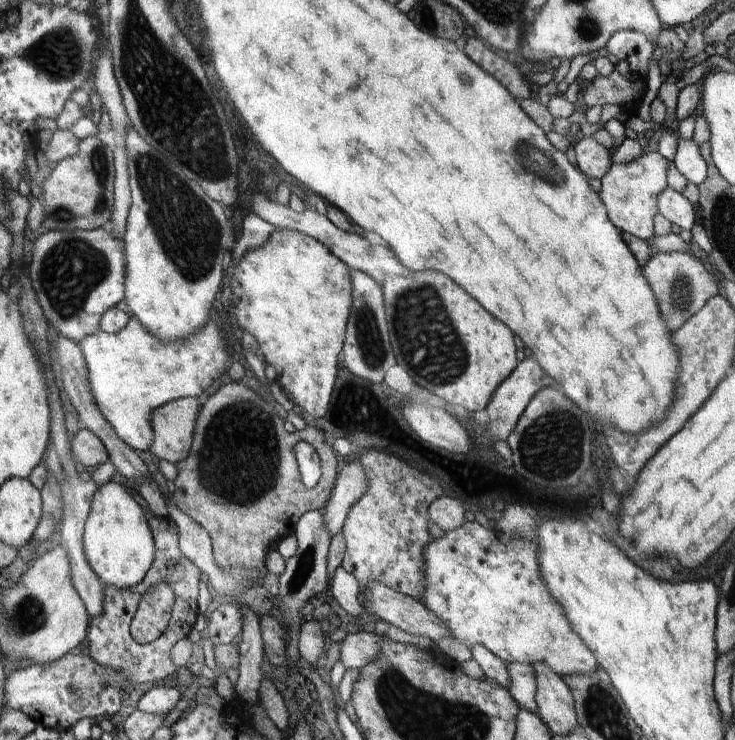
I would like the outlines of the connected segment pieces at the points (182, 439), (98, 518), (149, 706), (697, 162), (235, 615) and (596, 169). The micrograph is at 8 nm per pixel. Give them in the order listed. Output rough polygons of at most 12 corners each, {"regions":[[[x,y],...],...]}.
{"regions":[[[197,398],[152,410],[148,450],[171,464],[188,458]],[[119,477],[100,485],[82,534],[88,566],[118,590],[156,553]],[[156,684],[138,701],[137,710],[174,711],[182,694],[174,684]],[[678,136],[676,170],[700,187],[707,165],[698,144]],[[227,601],[210,612],[212,648],[233,645],[242,631],[238,604]],[[594,138],[575,144],[576,165],[587,178],[602,179],[613,151]]]}

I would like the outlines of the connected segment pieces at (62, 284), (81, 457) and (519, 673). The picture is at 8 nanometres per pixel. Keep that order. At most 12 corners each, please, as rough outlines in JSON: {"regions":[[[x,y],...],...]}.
{"regions":[[[42,234],[28,274],[50,327],[78,344],[130,321],[124,242]],[[85,427],[70,444],[75,459],[99,468],[109,461],[104,444]],[[506,663],[510,695],[537,713],[536,676],[527,663]]]}

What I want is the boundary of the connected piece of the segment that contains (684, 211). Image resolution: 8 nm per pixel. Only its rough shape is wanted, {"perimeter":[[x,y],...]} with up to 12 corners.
{"perimeter":[[667,187],[656,198],[658,212],[670,224],[691,230],[693,205]]}

